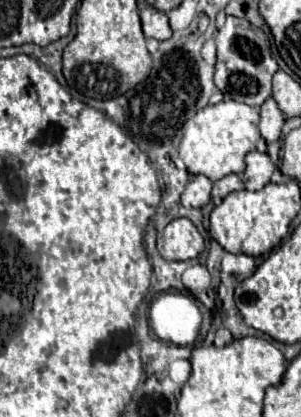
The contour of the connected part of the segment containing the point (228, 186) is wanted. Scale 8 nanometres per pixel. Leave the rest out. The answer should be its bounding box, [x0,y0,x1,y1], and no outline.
[214,175,244,197]

